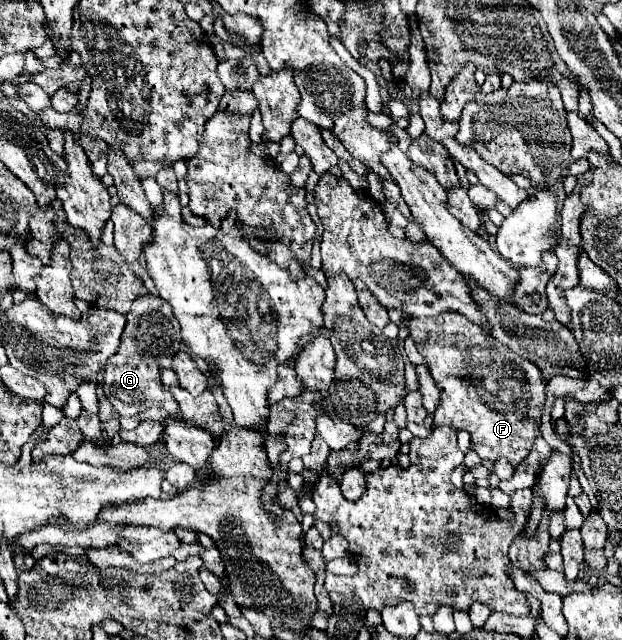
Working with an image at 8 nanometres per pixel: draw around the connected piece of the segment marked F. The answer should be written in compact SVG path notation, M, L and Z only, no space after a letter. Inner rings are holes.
M445 312L439 317L411 317L409 333L415 341L421 357L427 361L431 375L441 391L439 409L435 409L433 419L435 427L447 425L457 431L463 429L471 435L471 449L481 457L495 461L507 457L507 461L517 467L531 451L533 441L539 437L541 427L541 409L546 401L545 388L541 371L535 363L513 355L513 357L493 357L493 339L483 335L483 329L466 317L456 312Z

